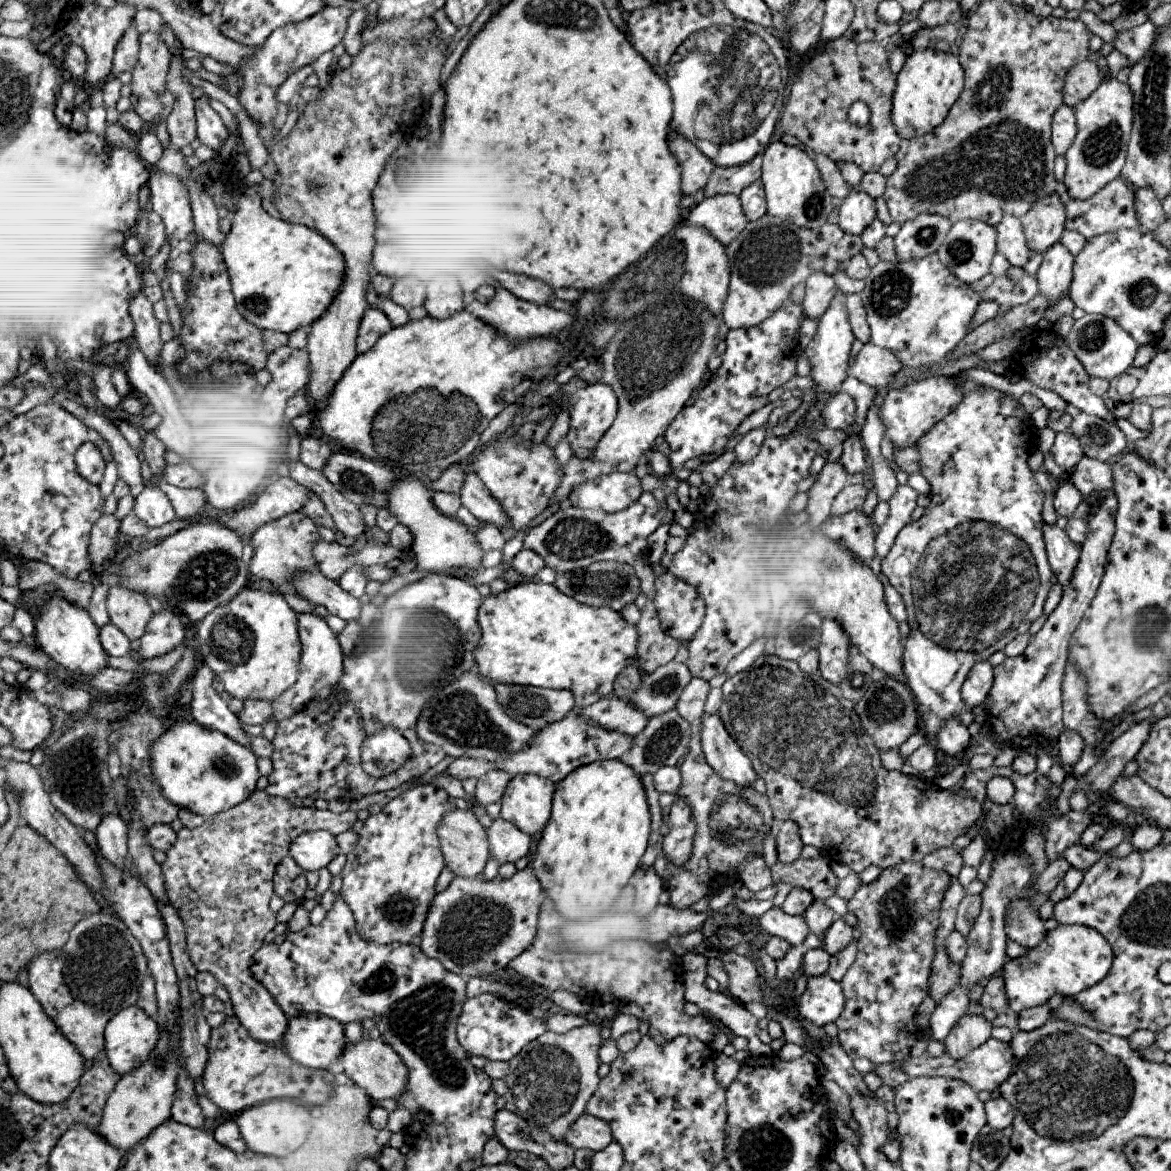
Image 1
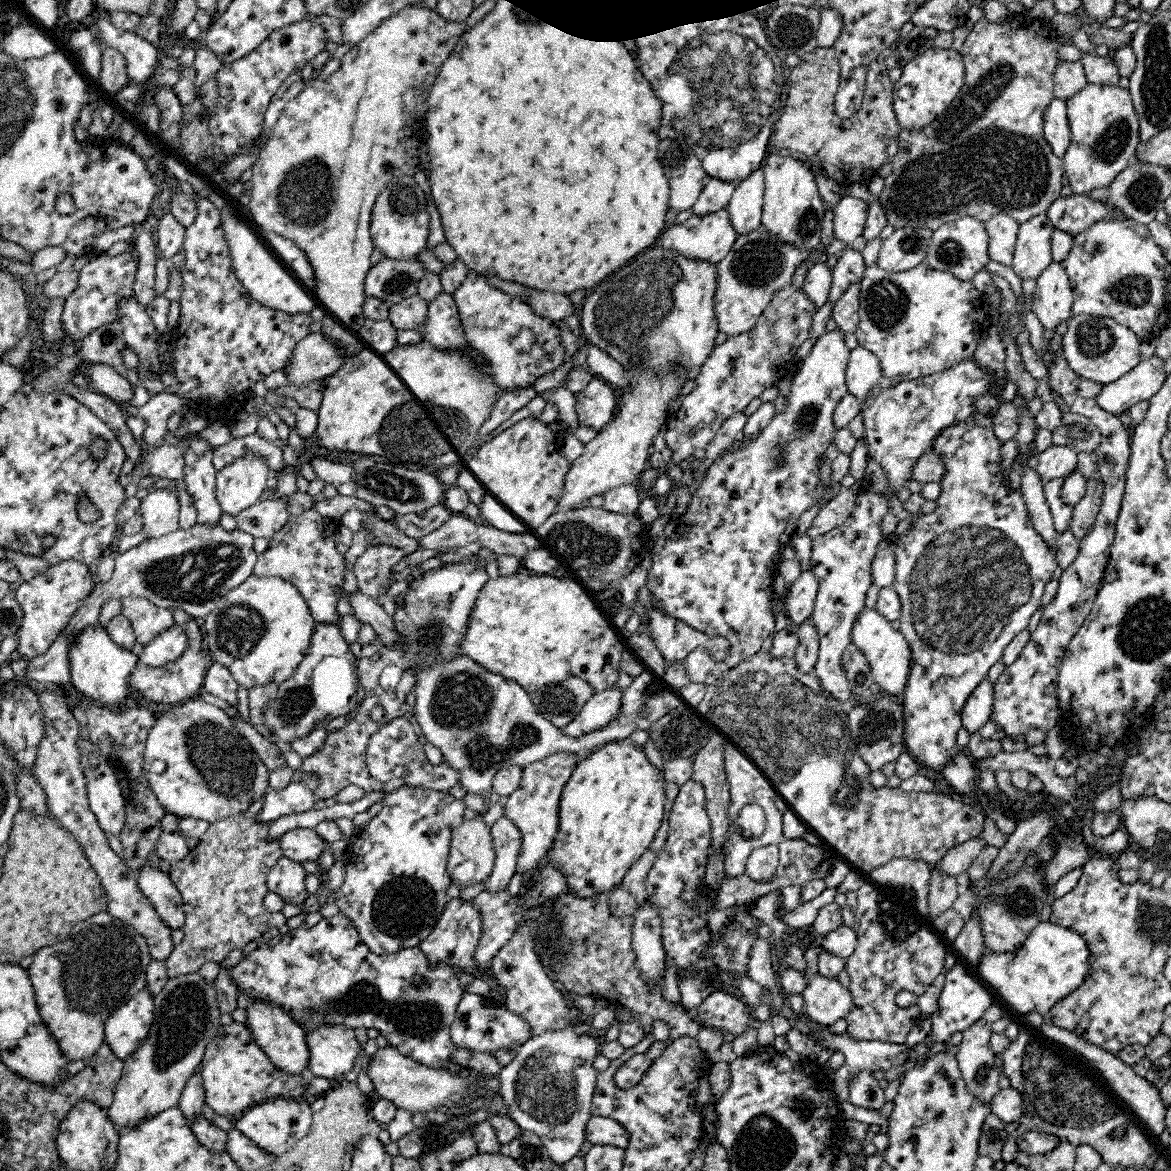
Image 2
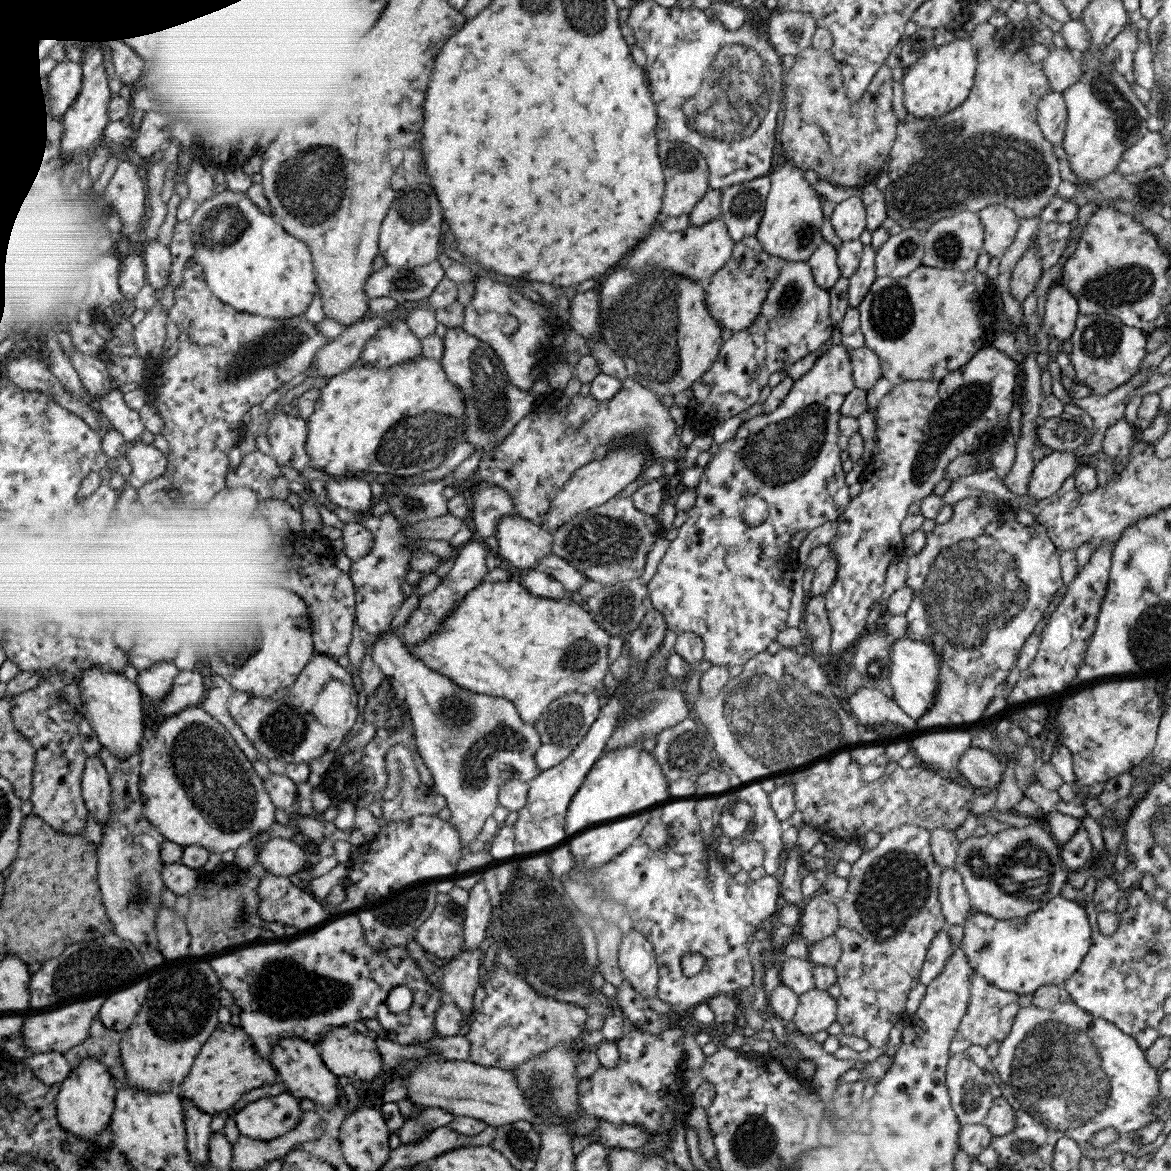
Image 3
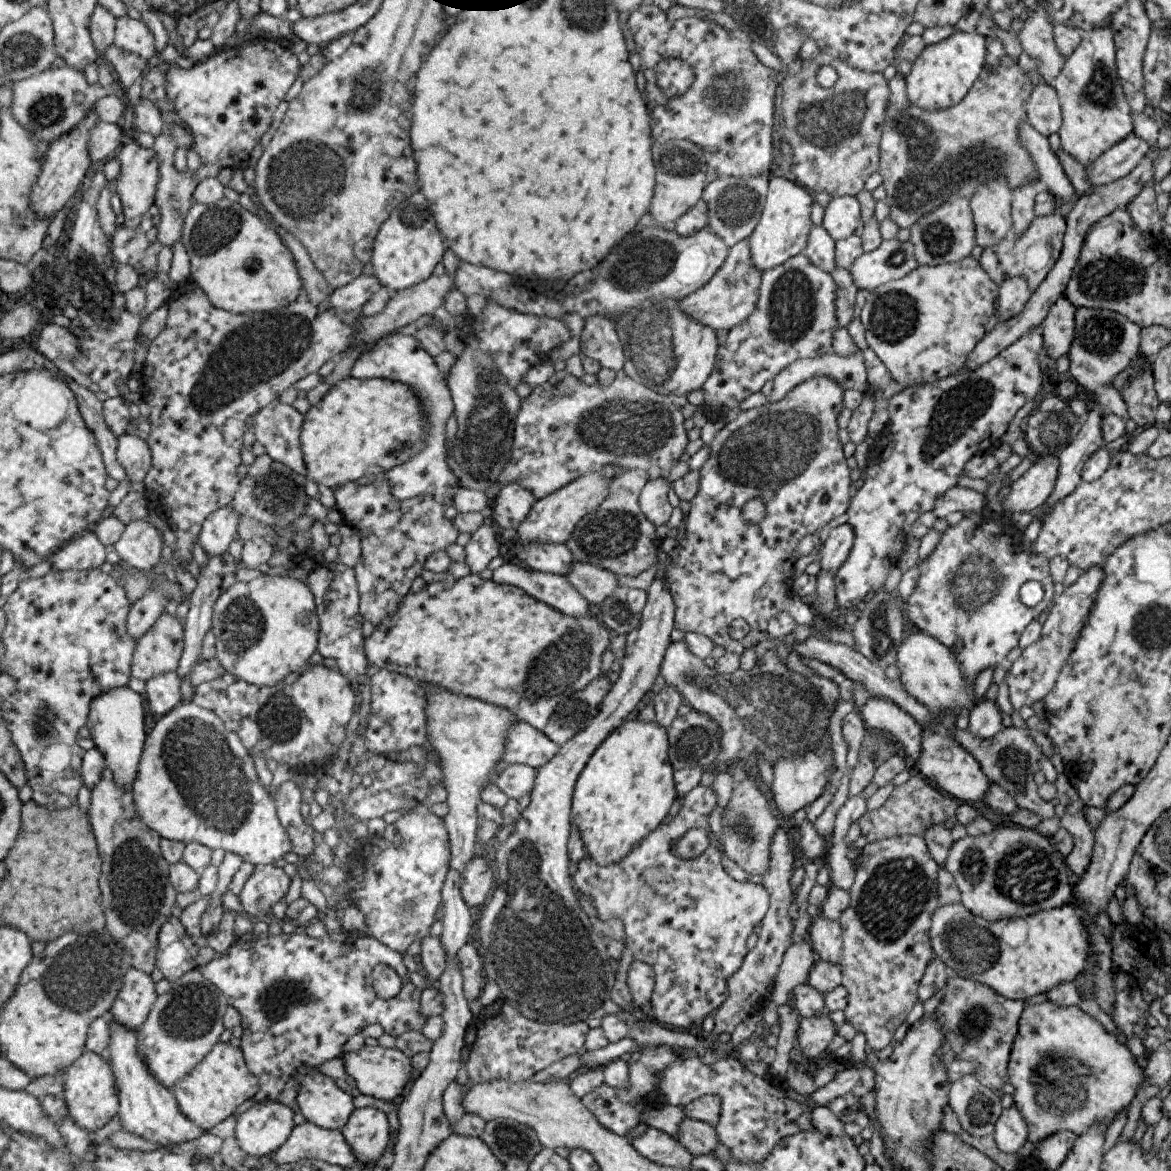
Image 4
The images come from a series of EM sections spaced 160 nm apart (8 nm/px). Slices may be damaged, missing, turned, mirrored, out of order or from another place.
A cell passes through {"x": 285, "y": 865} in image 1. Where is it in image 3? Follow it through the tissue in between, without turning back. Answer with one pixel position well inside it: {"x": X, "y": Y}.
{"x": 280, "y": 901}

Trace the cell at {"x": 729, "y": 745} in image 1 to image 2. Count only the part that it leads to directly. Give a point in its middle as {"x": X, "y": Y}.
{"x": 752, "y": 820}

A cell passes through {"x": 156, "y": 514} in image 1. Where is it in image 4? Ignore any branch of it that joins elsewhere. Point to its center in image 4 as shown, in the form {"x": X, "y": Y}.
{"x": 142, "y": 547}

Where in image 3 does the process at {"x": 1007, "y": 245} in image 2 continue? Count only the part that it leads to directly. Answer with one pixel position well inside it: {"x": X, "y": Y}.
{"x": 1000, "y": 224}

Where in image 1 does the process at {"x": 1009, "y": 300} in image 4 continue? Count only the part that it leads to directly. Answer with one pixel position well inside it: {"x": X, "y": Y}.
{"x": 1044, "y": 224}

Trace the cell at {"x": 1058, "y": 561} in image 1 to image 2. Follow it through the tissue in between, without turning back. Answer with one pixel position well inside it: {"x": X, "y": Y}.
{"x": 1031, "y": 488}

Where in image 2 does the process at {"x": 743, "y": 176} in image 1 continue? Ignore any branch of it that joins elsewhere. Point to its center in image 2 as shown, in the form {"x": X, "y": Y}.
{"x": 716, "y": 194}

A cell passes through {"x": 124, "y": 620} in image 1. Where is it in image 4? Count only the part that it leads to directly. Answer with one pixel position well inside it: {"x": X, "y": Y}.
{"x": 160, "y": 652}

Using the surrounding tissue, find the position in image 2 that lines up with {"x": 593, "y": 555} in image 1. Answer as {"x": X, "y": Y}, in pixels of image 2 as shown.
{"x": 582, "y": 566}

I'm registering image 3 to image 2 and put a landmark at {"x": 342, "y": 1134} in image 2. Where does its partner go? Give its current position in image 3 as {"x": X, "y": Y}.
{"x": 339, "y": 1128}

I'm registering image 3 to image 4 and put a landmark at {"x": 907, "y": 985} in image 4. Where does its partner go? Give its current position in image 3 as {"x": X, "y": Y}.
{"x": 905, "y": 977}

